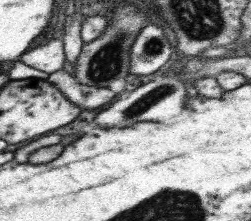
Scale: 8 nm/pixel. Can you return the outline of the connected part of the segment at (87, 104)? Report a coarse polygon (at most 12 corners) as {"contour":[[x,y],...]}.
{"contour":[[63,69],[46,80],[71,104],[95,110],[114,93],[107,87],[77,84]]}

